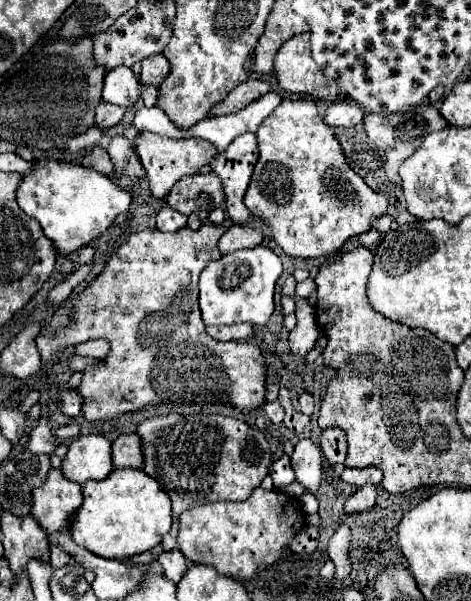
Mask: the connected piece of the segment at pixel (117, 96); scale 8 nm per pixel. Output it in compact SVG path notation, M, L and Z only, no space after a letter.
M118 66L114 70L108 70L106 78L104 78L102 98L104 98L104 102L130 108L140 98L140 80L126 66Z

